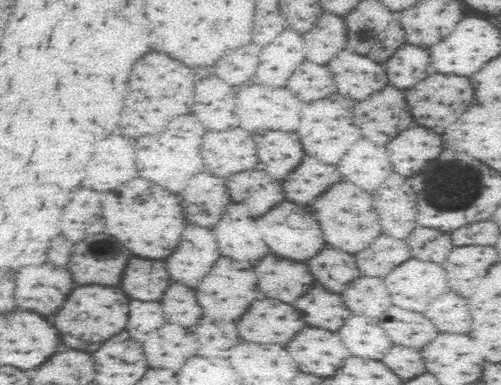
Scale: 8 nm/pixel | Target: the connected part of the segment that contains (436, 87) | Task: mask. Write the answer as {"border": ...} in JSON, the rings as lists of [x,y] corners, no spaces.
{"border":[[[431,75],[425,81],[417,83],[413,89],[405,91],[407,103],[411,107],[411,113],[421,127],[429,127],[429,131],[445,131],[445,127],[451,127],[457,115],[465,113],[471,101],[473,101],[473,87],[467,77],[459,75]]]}

